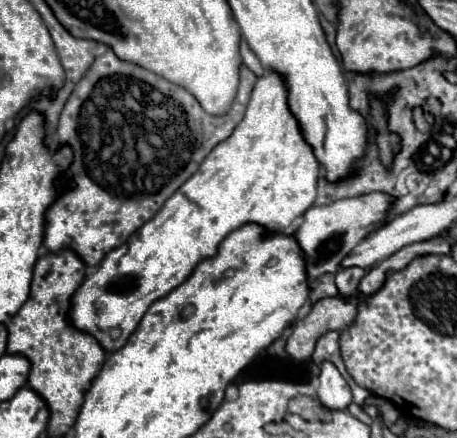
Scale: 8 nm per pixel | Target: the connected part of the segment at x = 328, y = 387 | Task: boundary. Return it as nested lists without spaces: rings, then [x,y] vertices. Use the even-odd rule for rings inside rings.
[[[332,363],[320,365],[320,389],[318,389],[318,401],[328,409],[342,409],[346,411],[352,403],[352,393],[344,377],[338,373],[338,369]]]

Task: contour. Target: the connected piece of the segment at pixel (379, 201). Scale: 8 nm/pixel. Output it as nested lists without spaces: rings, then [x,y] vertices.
[[[370,193],[366,197],[342,199],[324,207],[310,207],[304,213],[300,227],[294,231],[294,239],[304,253],[306,259],[306,275],[308,281],[316,281],[326,273],[336,273],[340,261],[382,221],[386,221],[386,213],[390,209],[390,197],[386,193]]]

